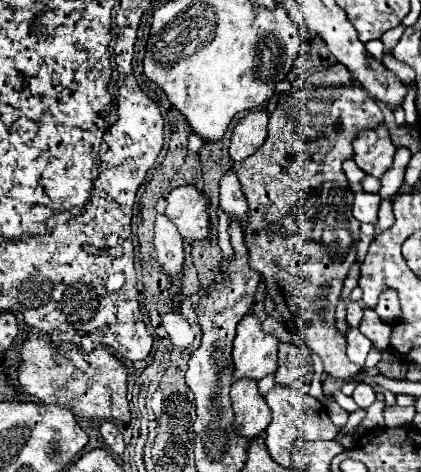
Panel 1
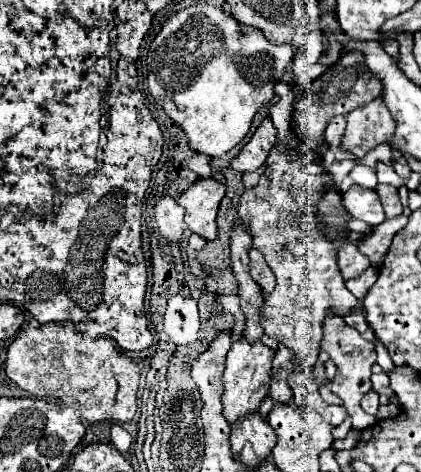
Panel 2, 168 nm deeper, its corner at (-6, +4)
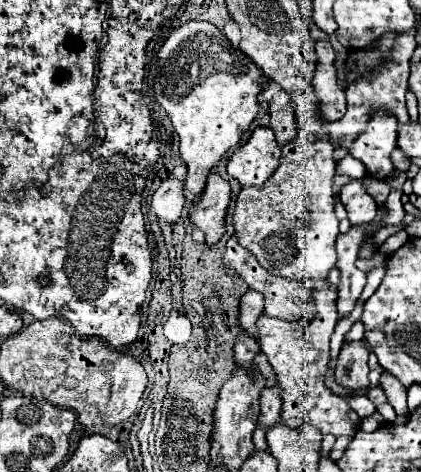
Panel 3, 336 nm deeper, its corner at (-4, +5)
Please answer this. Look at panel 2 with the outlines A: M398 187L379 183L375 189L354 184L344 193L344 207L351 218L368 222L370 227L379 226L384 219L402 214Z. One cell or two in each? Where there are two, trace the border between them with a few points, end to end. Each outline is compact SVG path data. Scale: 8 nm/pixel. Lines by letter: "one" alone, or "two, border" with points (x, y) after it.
A: two, border (375, 188), (381, 203), (386, 218)

